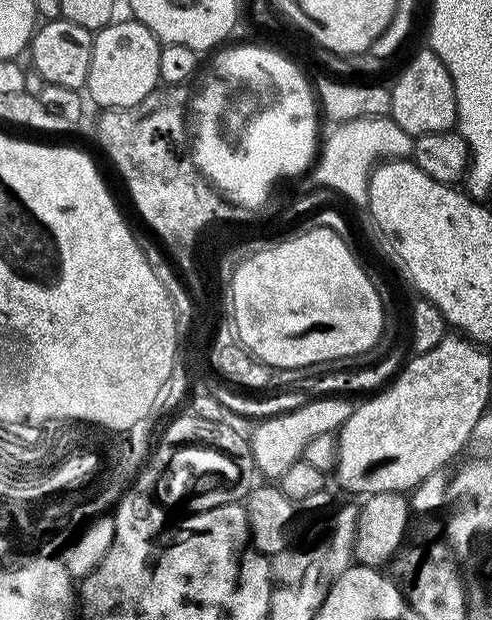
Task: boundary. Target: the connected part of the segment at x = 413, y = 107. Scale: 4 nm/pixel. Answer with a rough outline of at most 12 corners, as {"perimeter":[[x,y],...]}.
{"perimeter":[[419,53],[391,90],[391,120],[412,135],[456,124],[453,79]]}

